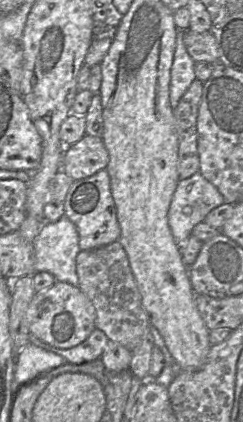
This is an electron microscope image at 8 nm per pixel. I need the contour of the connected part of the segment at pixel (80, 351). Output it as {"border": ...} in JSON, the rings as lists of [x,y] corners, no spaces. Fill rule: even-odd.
{"border":[[[95,328],[84,342],[72,348],[60,349],[42,341],[29,332],[29,343],[62,356],[70,364],[82,364],[101,358],[109,342],[110,338],[103,331]]]}

